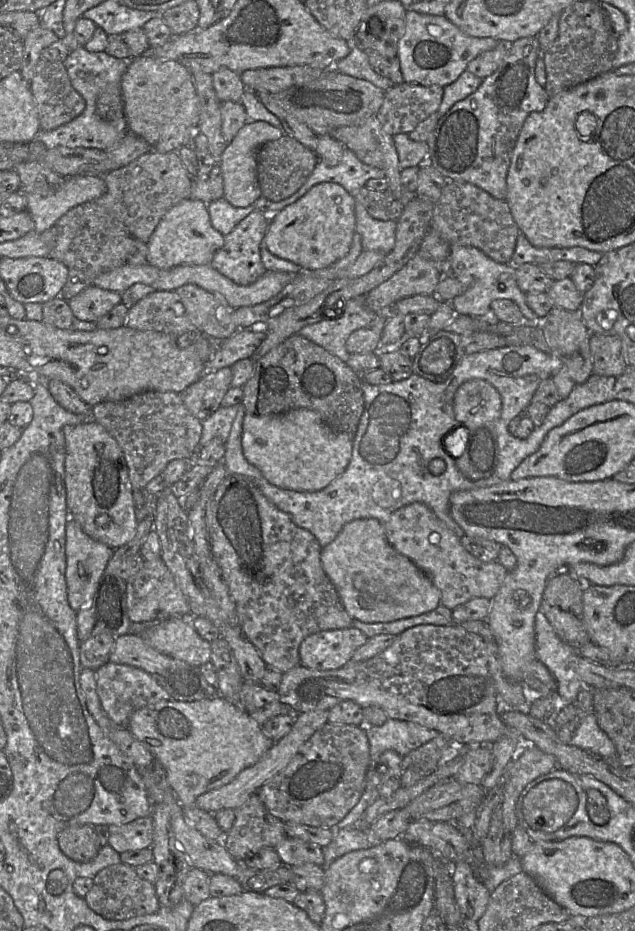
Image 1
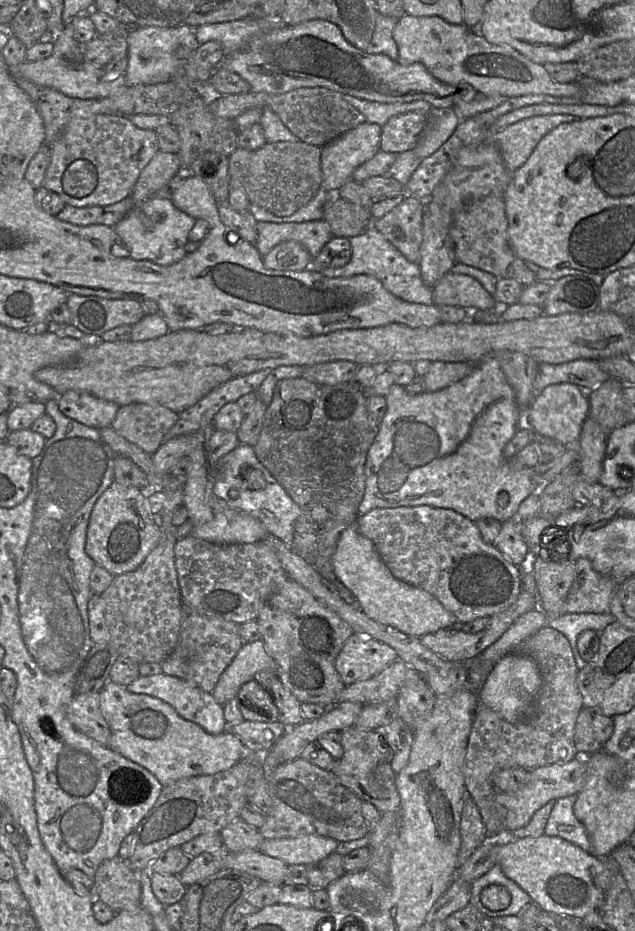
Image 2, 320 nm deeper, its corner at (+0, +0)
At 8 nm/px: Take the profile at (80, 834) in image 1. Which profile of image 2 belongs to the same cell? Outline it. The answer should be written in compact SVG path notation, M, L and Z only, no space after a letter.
M119 856L103 861L94 875L94 895L115 913L140 906L141 884L128 860Z

